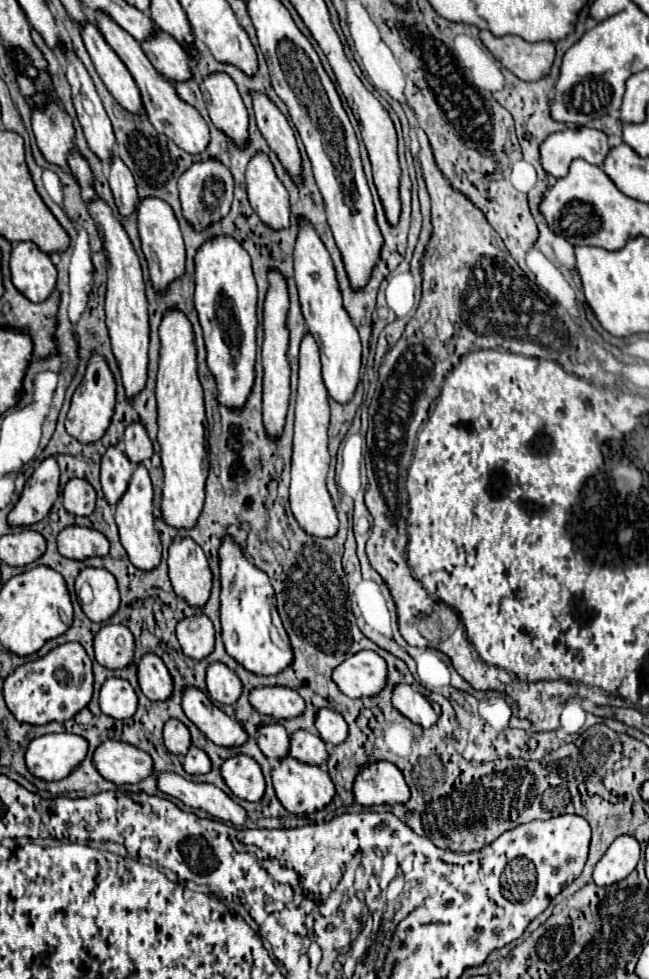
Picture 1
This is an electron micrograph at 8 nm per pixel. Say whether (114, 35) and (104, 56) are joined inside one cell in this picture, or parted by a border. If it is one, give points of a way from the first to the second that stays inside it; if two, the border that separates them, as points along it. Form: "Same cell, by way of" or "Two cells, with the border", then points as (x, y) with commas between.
Two cells, with the border (92, 17), (109, 47), (119, 55), (121, 61), (129, 69), (129, 73), (135, 79), (135, 83), (137, 83), (137, 87), (141, 92), (144, 112)

